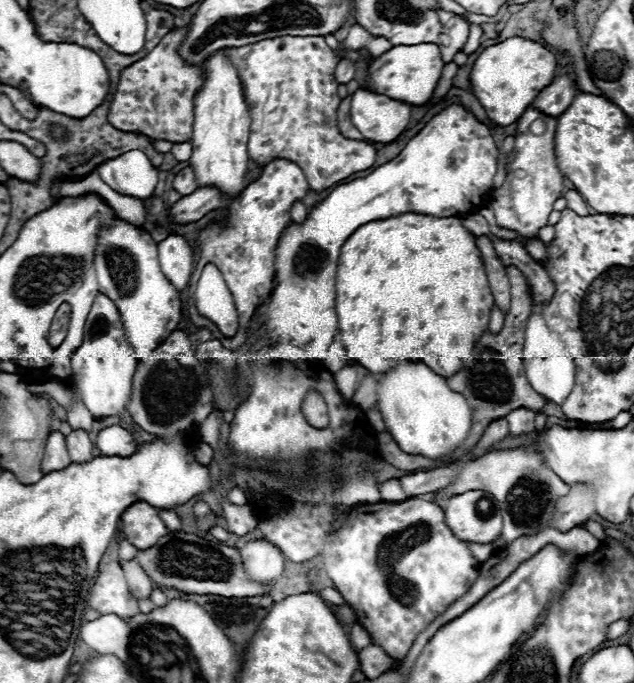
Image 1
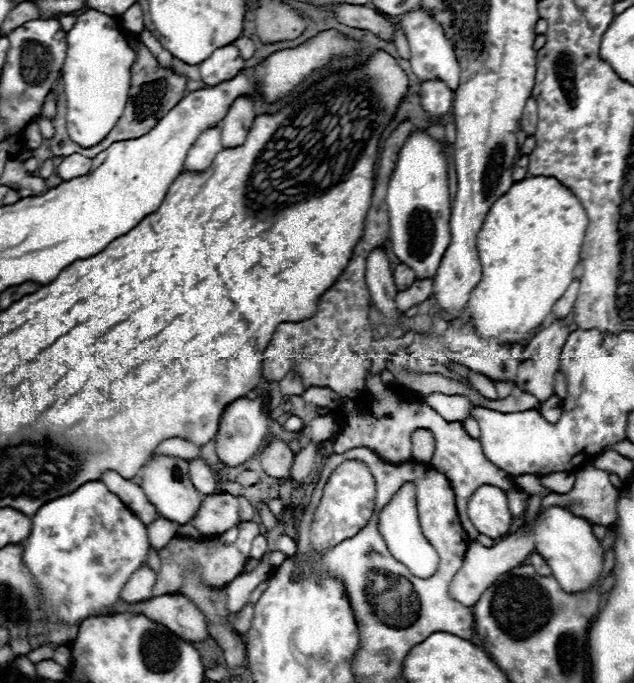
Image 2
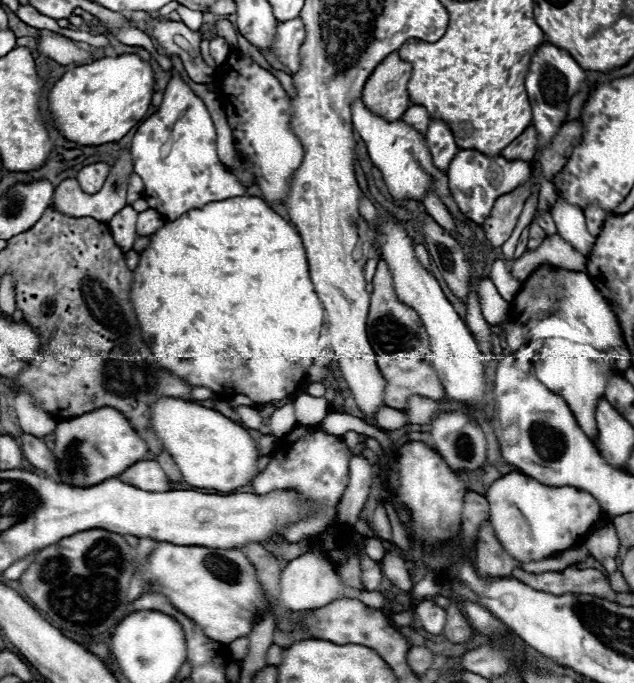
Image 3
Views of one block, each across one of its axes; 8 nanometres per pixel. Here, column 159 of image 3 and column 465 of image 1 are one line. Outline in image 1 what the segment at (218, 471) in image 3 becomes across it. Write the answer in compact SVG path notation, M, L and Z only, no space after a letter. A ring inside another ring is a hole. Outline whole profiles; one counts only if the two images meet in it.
M400 362L384 374L372 374L378 380L376 408L382 414L386 432L408 454L440 458L458 448L470 430L470 406L462 394L446 386L446 378L434 374L420 362Z

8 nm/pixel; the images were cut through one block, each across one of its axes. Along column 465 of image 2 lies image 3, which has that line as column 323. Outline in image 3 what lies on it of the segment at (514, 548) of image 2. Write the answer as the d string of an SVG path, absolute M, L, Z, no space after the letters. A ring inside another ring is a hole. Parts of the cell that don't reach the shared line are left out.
M304 554L304 558L292 560L282 570L282 576L280 576L280 604L290 612L314 610L316 606L326 606L328 602L350 594L354 592L340 586L340 580L336 578L336 574L332 574L332 566L324 562L324 554Z

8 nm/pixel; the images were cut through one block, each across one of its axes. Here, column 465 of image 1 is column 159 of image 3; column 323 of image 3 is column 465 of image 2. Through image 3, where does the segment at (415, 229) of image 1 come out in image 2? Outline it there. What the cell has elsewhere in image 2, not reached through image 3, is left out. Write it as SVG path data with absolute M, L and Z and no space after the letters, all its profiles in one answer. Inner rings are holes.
M548 176L524 178L492 204L476 238L478 258L482 264L482 280L472 290L462 312L466 324L472 324L476 328L478 338L498 340L506 348L512 348L516 344L522 344L524 348L528 346L532 334L542 326L556 300L572 282L572 272L580 260L586 226L588 218L578 198L556 178Z

